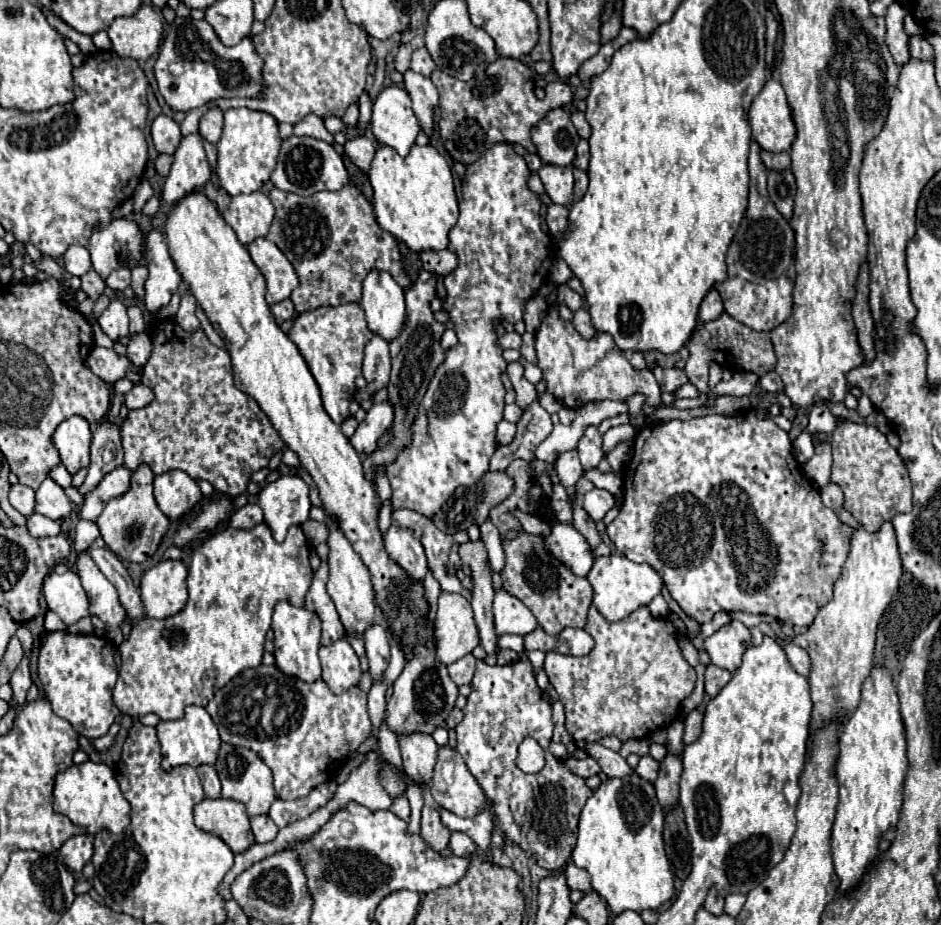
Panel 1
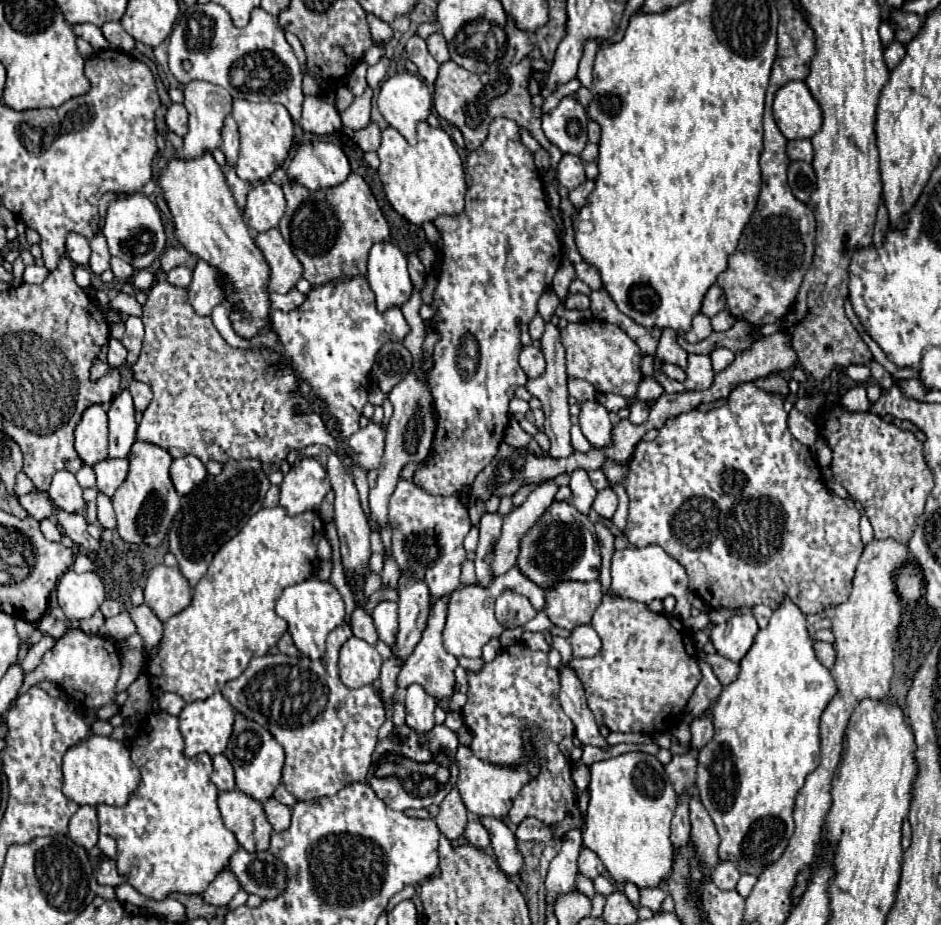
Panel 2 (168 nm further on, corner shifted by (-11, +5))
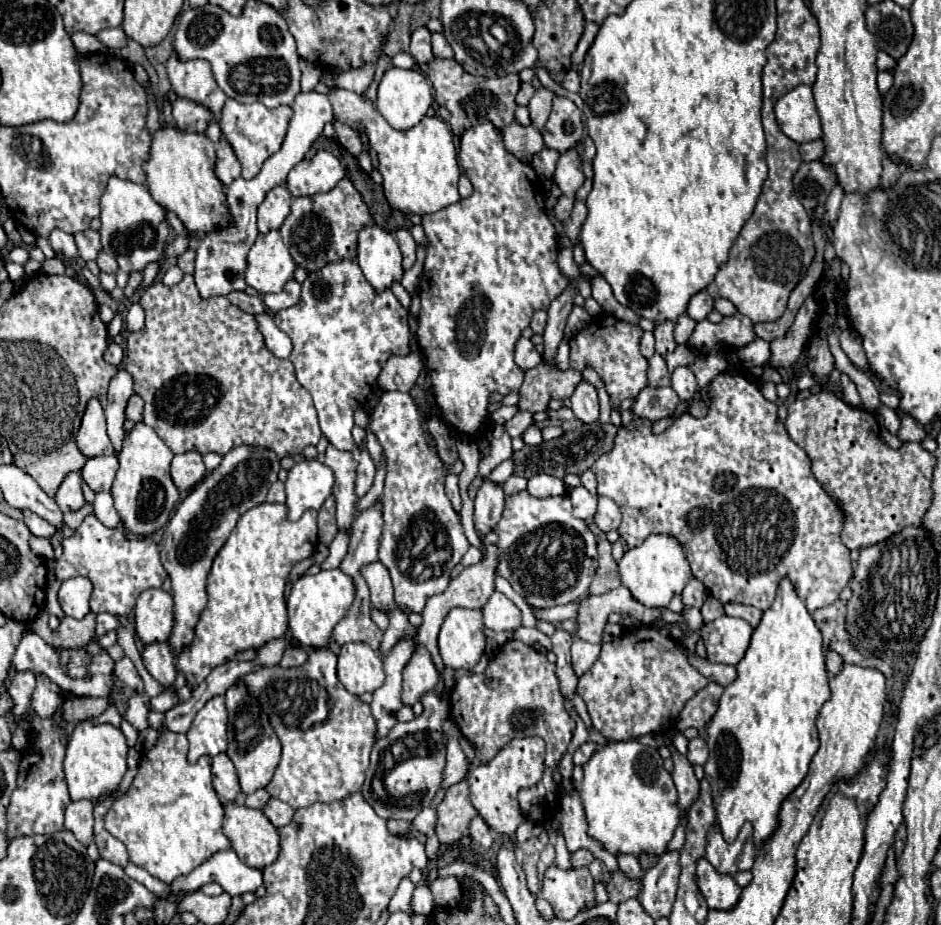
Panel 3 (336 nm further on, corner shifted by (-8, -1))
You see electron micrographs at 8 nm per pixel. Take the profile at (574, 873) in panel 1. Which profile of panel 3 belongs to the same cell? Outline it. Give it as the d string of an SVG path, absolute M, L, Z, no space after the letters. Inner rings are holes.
M579 849L579 851L573 851L571 853L571 865L573 867L585 867L593 861L593 853L587 851L587 849Z

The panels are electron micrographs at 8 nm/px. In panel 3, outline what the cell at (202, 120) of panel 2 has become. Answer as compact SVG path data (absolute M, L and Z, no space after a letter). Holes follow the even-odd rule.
M171 53L167 59L167 75L179 97L199 101L219 115L227 95L219 91L219 85L211 75L211 65L205 59L181 61L175 53Z

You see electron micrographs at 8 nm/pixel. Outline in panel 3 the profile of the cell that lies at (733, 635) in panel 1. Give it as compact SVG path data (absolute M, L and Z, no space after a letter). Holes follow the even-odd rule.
M723 615L701 627L701 641L707 649L707 659L711 663L737 665L751 639L753 627L745 619Z

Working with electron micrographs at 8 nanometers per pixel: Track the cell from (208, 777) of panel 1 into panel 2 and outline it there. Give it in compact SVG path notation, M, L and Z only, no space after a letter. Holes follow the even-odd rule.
M214 755L214 773L212 773L212 783L218 787L218 791L232 791L236 789L234 785L234 771L230 761L224 755Z

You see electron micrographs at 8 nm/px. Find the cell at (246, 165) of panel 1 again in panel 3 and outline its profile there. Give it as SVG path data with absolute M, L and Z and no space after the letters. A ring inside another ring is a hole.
M235 99L225 101L221 117L219 117L219 127L221 127L223 137L229 141L235 157L239 159L239 163L243 167L243 173L241 173L243 179L253 179L259 173L259 169L263 167L263 161L279 151L279 147L285 139L291 115L293 115L293 109L289 105L269 109L269 107L263 107L263 103L245 105L245 103L239 103Z

